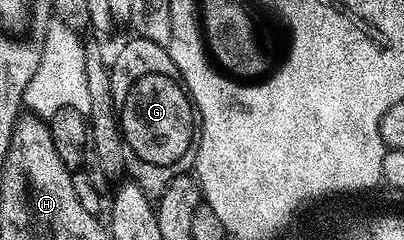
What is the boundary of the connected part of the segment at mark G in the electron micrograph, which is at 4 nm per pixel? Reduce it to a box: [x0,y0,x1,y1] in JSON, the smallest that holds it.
[110,38,200,197]

